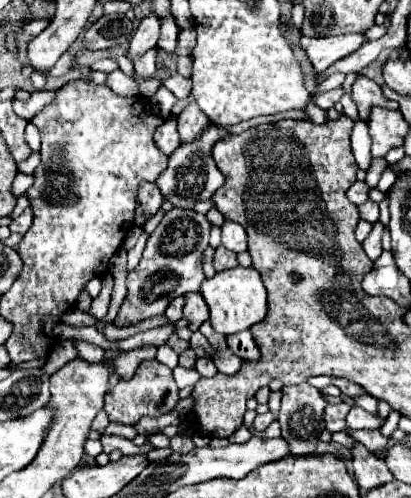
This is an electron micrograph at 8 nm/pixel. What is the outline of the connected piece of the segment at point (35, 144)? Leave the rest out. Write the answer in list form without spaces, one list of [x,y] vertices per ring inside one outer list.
[[[28,123],[28,127],[26,127],[26,143],[28,143],[28,147],[30,147],[30,151],[32,153],[36,153],[38,149],[41,147],[41,137],[40,133],[38,133],[38,129],[32,125],[32,123]]]

